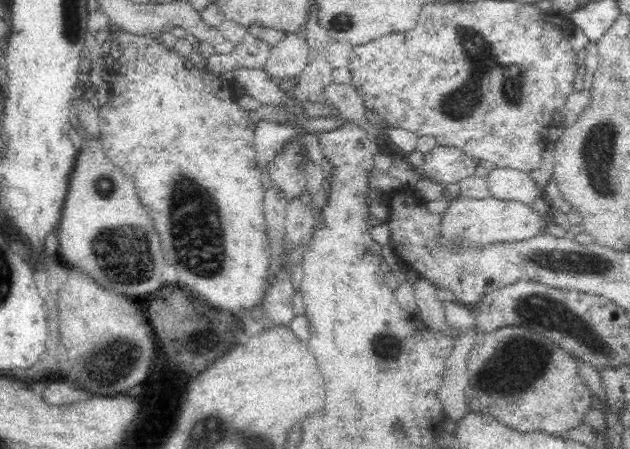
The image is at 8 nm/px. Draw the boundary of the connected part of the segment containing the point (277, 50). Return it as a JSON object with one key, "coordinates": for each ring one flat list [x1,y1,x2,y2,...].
{"coordinates":[[303,28,285,36,270,49,264,71,278,85,281,80,301,74,308,64,310,46]]}

